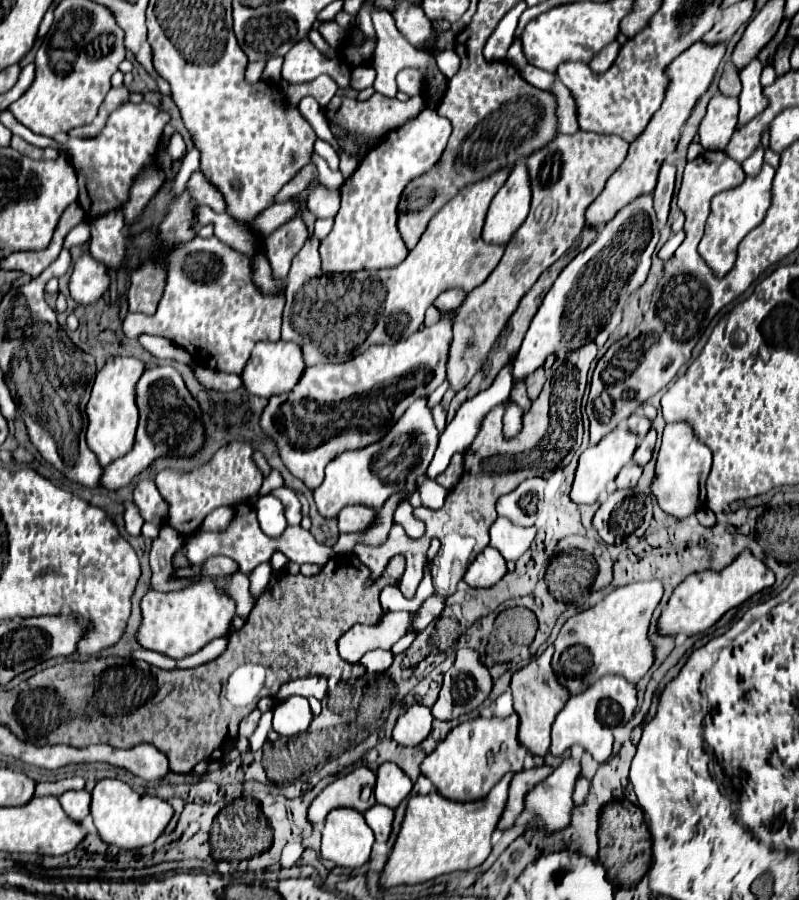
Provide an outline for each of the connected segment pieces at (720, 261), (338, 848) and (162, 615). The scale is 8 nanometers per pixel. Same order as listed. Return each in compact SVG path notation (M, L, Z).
M763 163L761 171L755 177L747 177L739 187L723 191L719 195L713 197L711 201L711 215L707 219L707 227L705 227L705 237L699 245L699 253L701 257L707 261L707 265L714 271L719 278L725 276L735 263L735 253L737 253L737 245L741 243L741 239L753 229L757 227L769 205L771 205L771 183L773 183L773 175L775 169L767 163Z
M333 809L325 819L321 855L339 867L361 867L369 859L373 841L373 831L359 811Z
M209 557L201 563L199 573L193 583L177 593L157 593L147 591L141 599L141 625L137 629L137 643L143 649L163 653L173 659L183 659L197 653L211 639L227 637L231 631L231 621L235 617L235 601L219 591L217 581L223 577L231 577L239 567L229 557Z

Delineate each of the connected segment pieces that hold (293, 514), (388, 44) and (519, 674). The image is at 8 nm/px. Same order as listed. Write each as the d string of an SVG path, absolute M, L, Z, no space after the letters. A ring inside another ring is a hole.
M281 487L281 489L275 489L273 495L279 497L281 503L285 505L287 523L289 523L289 525L299 525L299 523L301 523L301 503L299 503L299 497L295 495L295 491Z
M373 7L371 11L371 17L373 17L373 25L375 25L375 33L377 33L377 49L373 53L373 59L371 59L371 65L377 73L375 77L375 83L373 83L373 89L381 95L385 95L387 99L395 97L395 75L405 69L405 67L416 68L423 71L426 75L426 89L429 91L431 87L437 87L437 83L443 81L443 73L437 69L435 65L435 59L423 51L415 51L415 47L411 43L405 43L405 37L397 31L395 23L393 23L393 17L385 11L379 11L377 7Z
M553 645L547 647L539 657L535 657L529 665L513 673L511 679L511 689L513 689L513 701L515 701L515 711L519 715L519 741L533 753L543 757L549 751L551 745L551 725L557 717L557 713L565 707L569 695L567 687L561 687L557 683L557 677L553 675L551 669L551 657L553 657Z

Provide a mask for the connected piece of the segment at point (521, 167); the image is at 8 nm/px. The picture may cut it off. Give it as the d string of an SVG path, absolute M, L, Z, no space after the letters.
M517 163L505 185L493 197L483 227L483 239L487 243L507 245L513 233L525 221L529 213L529 201L531 201L529 171L525 163Z

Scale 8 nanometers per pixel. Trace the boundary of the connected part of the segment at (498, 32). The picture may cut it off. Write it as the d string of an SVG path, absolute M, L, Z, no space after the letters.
M519 1L499 23L499 27L493 31L493 35L489 37L485 49L483 49L483 57L485 61L502 61L506 59L507 50L513 43L513 33L517 27L517 21L521 17L521 13L527 9L525 1Z

